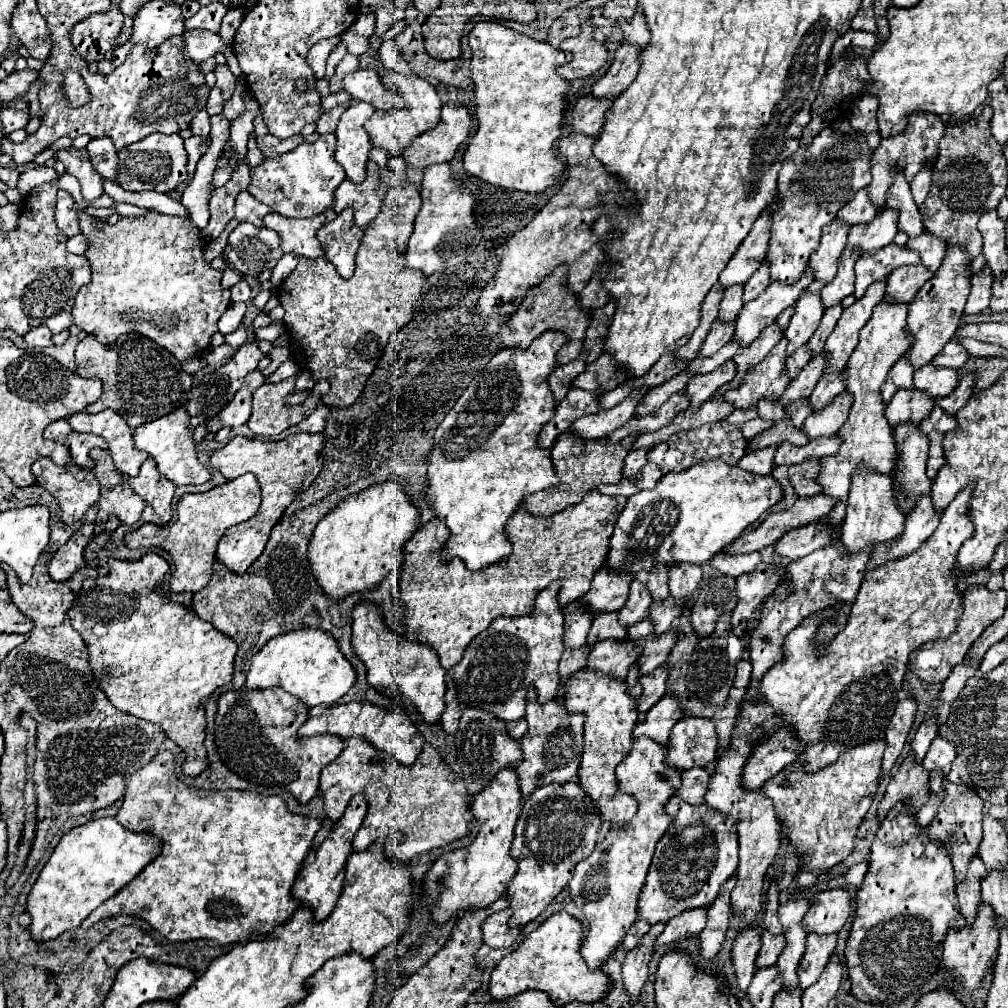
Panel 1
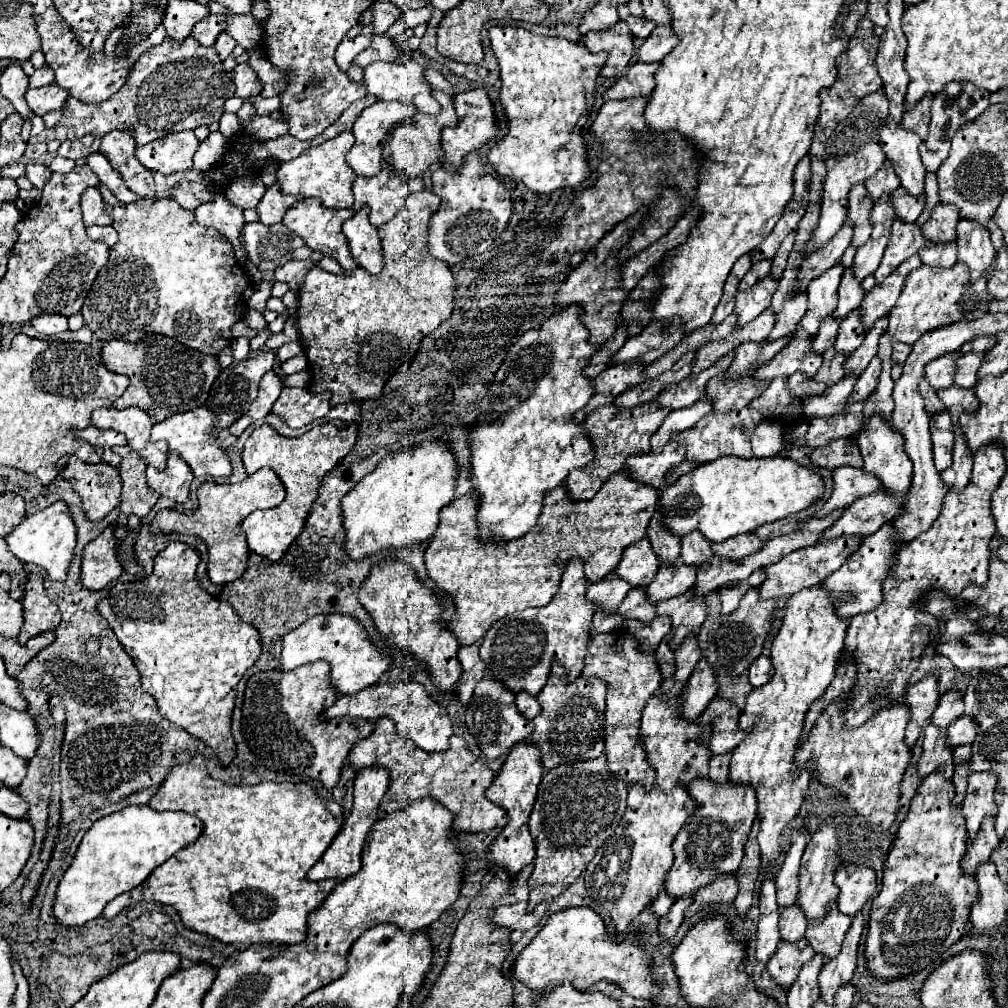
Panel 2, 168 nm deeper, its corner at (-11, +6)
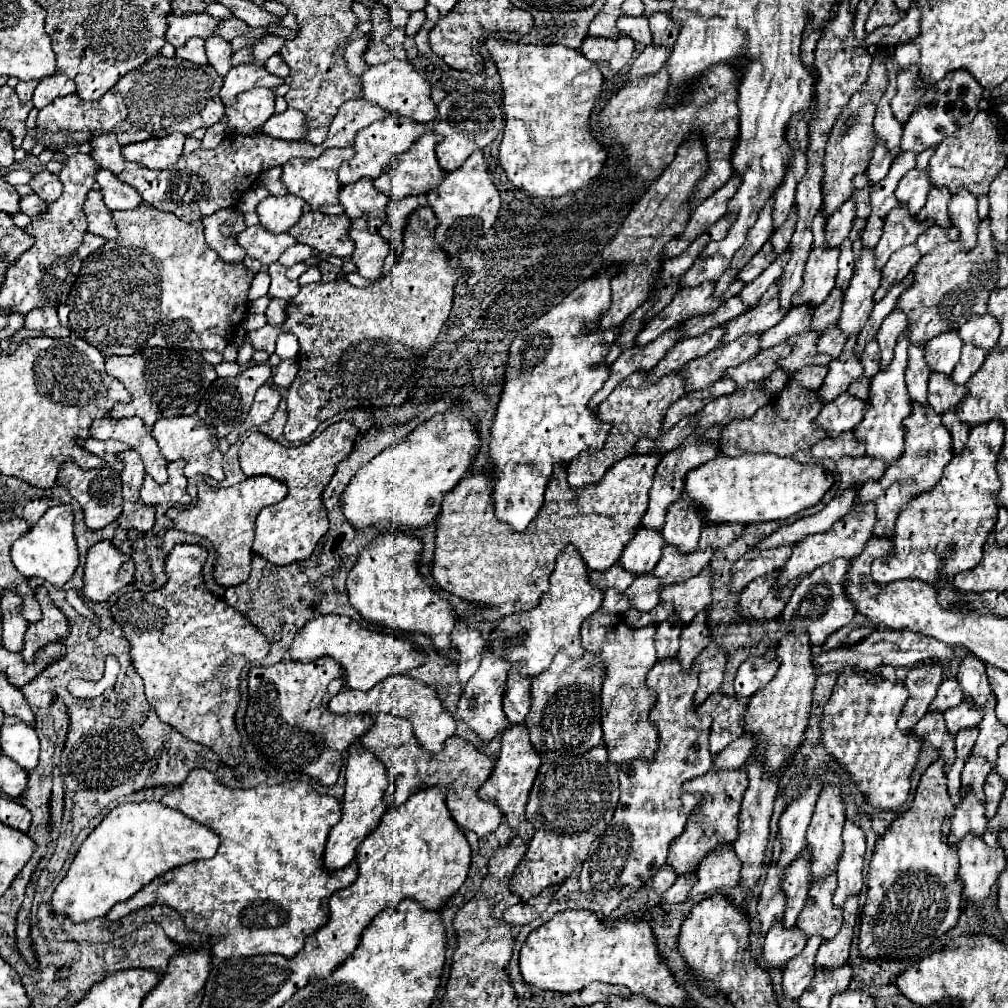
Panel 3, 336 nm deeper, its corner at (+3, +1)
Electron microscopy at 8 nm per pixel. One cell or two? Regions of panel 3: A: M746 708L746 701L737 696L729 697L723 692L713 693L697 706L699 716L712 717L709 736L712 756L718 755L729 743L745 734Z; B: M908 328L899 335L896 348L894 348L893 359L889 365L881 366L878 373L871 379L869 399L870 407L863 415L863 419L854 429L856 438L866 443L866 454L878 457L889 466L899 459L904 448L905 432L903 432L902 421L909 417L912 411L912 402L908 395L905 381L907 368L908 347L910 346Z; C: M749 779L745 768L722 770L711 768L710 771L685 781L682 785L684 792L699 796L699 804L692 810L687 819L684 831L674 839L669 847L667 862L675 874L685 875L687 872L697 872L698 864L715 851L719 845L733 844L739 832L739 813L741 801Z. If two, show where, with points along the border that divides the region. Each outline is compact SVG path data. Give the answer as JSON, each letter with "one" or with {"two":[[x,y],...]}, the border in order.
{"A":"one","B":"one","C":"one"}

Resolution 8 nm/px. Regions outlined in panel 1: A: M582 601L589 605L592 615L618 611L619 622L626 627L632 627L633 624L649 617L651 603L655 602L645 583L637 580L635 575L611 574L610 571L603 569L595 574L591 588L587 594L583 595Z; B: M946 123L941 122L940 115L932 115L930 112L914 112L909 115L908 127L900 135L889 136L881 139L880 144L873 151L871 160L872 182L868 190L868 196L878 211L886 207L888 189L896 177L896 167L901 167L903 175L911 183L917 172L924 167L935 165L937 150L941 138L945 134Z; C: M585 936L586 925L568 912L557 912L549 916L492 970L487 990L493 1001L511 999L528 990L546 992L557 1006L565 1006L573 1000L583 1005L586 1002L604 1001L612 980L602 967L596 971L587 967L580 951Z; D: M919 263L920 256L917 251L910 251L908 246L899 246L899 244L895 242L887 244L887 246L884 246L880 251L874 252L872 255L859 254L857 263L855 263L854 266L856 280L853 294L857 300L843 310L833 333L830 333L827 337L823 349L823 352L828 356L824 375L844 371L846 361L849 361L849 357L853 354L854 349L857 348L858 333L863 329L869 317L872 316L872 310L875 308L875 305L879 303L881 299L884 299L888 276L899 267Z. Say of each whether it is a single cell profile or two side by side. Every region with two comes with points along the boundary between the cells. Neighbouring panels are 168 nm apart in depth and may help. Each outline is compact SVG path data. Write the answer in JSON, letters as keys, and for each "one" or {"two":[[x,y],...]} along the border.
{"A":{"two":[[635,578],[630,584],[625,603],[617,610]]},"B":"one","C":"one","D":{"two":[[887,278],[885,277],[871,283],[857,299]]}}

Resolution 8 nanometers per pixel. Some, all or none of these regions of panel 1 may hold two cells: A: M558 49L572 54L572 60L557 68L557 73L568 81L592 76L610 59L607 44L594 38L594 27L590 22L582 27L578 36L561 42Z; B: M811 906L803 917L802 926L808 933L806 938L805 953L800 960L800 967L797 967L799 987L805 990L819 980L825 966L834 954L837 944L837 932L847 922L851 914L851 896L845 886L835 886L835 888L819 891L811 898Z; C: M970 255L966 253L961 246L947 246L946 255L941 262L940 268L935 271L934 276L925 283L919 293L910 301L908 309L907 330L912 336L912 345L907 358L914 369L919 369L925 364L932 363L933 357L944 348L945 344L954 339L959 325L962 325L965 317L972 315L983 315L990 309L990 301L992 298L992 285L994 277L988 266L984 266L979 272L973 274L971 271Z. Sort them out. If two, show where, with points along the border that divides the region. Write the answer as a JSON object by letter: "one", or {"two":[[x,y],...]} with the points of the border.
{"A":"one","B":{"two":[[808,933],[810,931],[815,931],[819,934],[836,933]]},"C":{"two":[[973,274],[969,280],[969,292],[963,309],[963,313],[966,316]]}}

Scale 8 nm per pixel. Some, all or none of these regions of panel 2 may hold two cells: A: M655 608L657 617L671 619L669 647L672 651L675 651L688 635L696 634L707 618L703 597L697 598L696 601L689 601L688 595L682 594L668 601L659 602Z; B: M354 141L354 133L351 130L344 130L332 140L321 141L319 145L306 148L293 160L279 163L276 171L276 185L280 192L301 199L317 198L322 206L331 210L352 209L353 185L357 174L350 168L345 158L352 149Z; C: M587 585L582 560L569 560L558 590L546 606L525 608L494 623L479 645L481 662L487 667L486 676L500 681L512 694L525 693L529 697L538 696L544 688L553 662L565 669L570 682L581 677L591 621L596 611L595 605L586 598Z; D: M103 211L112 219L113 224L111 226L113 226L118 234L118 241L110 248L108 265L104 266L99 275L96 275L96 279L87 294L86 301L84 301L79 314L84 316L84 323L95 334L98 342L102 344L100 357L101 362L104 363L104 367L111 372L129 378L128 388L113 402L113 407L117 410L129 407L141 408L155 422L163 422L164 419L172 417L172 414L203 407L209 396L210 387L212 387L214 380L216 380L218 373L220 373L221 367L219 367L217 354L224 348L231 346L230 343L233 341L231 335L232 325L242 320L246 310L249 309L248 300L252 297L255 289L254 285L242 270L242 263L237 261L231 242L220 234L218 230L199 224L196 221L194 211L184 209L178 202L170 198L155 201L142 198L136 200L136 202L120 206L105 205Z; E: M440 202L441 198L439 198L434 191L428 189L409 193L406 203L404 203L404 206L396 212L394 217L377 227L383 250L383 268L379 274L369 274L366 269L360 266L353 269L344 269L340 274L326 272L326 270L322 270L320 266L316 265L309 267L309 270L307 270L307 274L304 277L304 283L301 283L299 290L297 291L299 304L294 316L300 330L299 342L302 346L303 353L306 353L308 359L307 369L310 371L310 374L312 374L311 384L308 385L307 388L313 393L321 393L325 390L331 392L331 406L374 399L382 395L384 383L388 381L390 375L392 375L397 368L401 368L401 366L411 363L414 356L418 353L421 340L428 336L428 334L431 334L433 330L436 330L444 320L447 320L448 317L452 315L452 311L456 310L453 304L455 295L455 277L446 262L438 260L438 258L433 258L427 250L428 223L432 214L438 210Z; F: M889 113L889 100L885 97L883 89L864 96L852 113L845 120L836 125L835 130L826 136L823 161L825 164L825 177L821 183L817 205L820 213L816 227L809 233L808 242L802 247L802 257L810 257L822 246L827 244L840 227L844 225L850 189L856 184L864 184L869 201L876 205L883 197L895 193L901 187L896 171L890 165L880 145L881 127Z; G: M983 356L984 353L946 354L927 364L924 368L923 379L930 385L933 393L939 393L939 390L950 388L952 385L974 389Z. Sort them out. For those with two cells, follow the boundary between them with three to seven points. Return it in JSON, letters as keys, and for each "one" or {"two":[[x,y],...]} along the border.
{"A":"one","B":"one","C":"one","D":{"two":[[102,344],[110,339],[133,342],[149,334],[162,333],[193,349],[216,356]]},"E":"one","F":{"two":[[886,160],[870,177],[862,182]]},"G":{"two":[[960,355],[954,359],[952,369],[953,384]]}}

